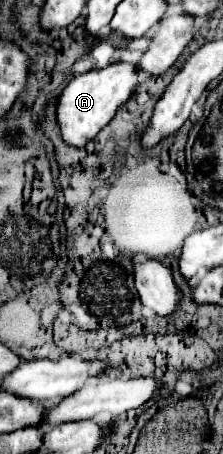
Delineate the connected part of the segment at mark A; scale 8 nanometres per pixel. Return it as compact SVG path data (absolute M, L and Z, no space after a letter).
M113 62L101 70L89 70L75 76L59 96L57 104L57 120L63 140L71 146L81 148L91 138L95 138L95 134L113 120L119 106L123 106L135 94L141 82L139 76L141 74L137 64L131 62Z

